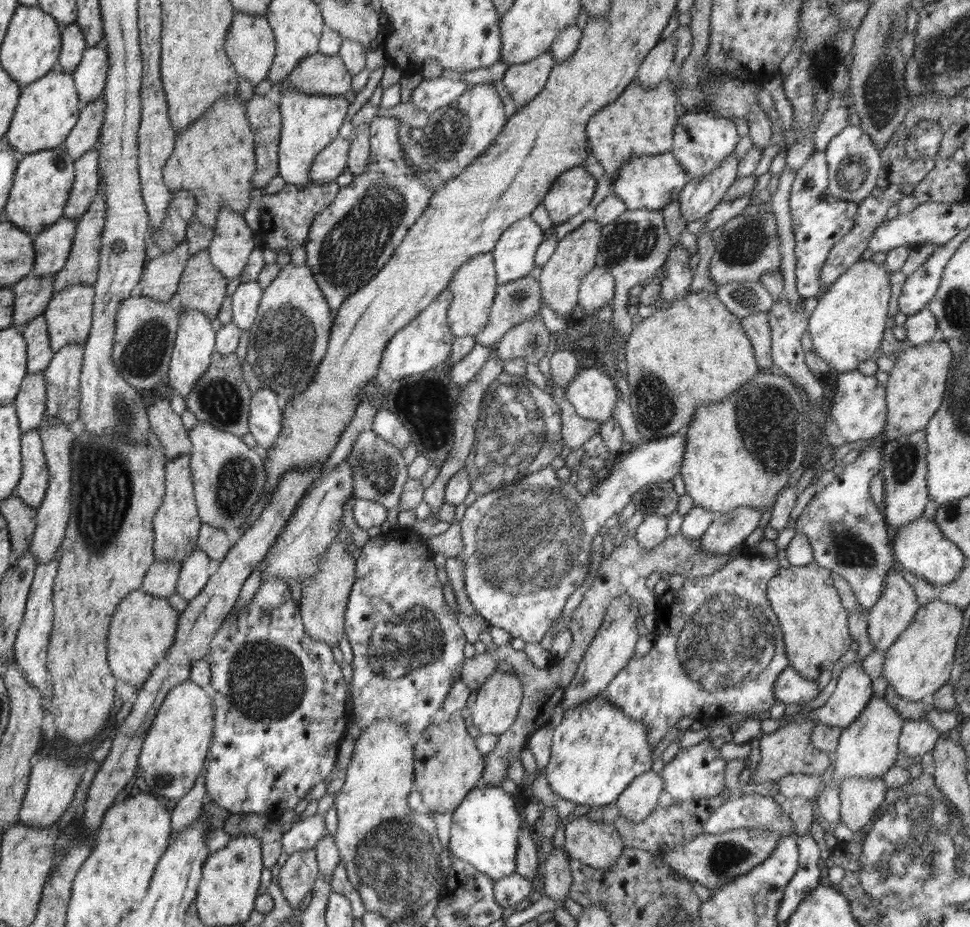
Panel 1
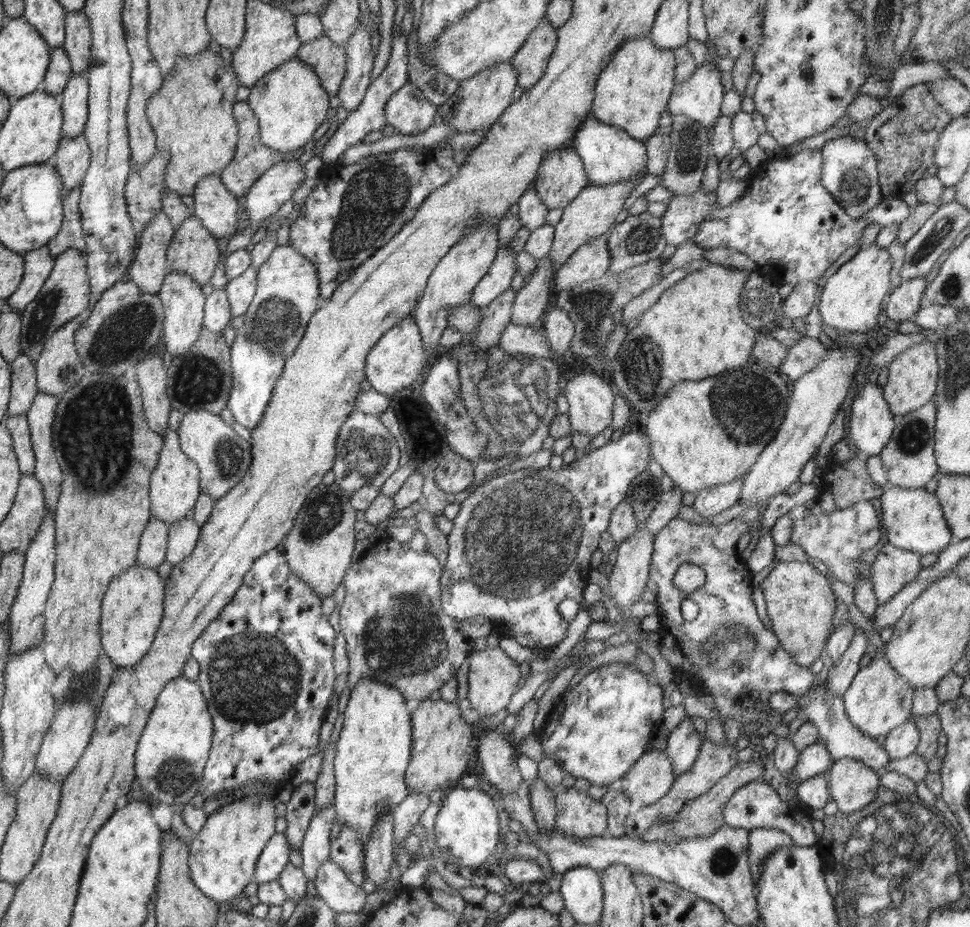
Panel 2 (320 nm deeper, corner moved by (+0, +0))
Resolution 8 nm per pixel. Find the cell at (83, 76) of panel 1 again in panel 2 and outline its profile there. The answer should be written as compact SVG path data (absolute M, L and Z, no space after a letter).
M72 74L68 79L65 89L62 91L61 101L62 115L62 136L74 138L83 134L89 114L88 95L89 82L83 74Z

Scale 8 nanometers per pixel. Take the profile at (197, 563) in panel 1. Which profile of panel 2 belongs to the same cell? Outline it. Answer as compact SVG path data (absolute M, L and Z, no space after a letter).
M192 514L188 518L182 518L180 522L174 522L168 528L165 560L171 562L172 565L177 565L192 554L200 538L201 530L192 520Z

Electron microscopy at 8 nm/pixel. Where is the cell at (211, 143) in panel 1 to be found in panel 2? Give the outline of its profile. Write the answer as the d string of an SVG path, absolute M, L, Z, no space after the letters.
M209 49L190 59L178 58L173 73L163 77L163 85L147 100L146 115L155 134L155 145L170 157L165 168L165 185L168 190L177 192L180 196L193 196L197 182L202 177L220 174L236 152L238 123L234 121L232 110L238 102L236 91L240 84L236 81L231 84L216 84L220 68L224 72L230 70L232 74L232 65Z

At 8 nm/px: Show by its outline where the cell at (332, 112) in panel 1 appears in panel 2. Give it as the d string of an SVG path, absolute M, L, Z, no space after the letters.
M294 56L276 69L265 74L251 87L247 103L260 123L262 144L288 156L289 152L303 147L325 122L330 108L329 94L322 88L314 69Z

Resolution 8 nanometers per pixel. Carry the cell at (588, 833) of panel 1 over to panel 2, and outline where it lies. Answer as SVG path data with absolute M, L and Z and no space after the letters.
M576 787L554 791L555 825L571 837L606 836L607 808Z

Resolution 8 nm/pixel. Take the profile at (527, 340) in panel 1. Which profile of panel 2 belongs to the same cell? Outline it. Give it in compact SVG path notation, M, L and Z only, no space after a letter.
M549 255L546 260L538 262L533 274L526 279L525 286L516 292L516 301L511 310L513 323L541 329L544 312L548 310L548 296L553 291L555 273Z

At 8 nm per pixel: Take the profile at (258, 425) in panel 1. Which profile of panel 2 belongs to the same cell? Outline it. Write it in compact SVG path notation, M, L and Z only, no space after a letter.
M241 331L230 347L233 385L227 398L227 407L231 410L234 420L250 431L261 421L262 415L270 402L274 385L282 374L285 359L271 352L259 342L250 340Z

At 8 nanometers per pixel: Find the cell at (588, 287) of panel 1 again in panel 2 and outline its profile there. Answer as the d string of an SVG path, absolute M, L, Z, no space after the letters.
M608 234L583 244L570 256L570 260L560 267L552 283L558 291L600 278L610 267Z

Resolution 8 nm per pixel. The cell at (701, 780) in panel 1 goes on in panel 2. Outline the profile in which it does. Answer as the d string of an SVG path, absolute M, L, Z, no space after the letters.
M688 718L669 732L668 748L665 753L671 760L676 776L685 770L690 770L700 753L702 738L703 736L693 727Z

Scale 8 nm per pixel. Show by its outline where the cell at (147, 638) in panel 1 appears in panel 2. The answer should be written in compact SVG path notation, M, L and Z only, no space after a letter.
M138 564L128 570L124 569L124 574L116 574L116 578L112 578L112 582L108 584L108 592L104 594L104 602L102 602L99 627L101 645L115 667L137 665L146 656L161 623L164 592L165 580L153 568Z

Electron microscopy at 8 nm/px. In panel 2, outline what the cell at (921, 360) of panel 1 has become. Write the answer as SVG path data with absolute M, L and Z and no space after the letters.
M932 343L913 344L909 349L903 350L896 358L889 362L888 382L883 387L883 397L889 404L893 415L908 414L933 400L938 380L937 352Z

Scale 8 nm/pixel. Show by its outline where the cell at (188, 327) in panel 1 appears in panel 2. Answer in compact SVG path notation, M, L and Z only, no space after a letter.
M168 270L156 295L163 304L163 331L166 350L172 356L187 353L197 341L200 331L204 328L203 316L206 296L202 293L201 286L192 277L188 277L187 274Z

